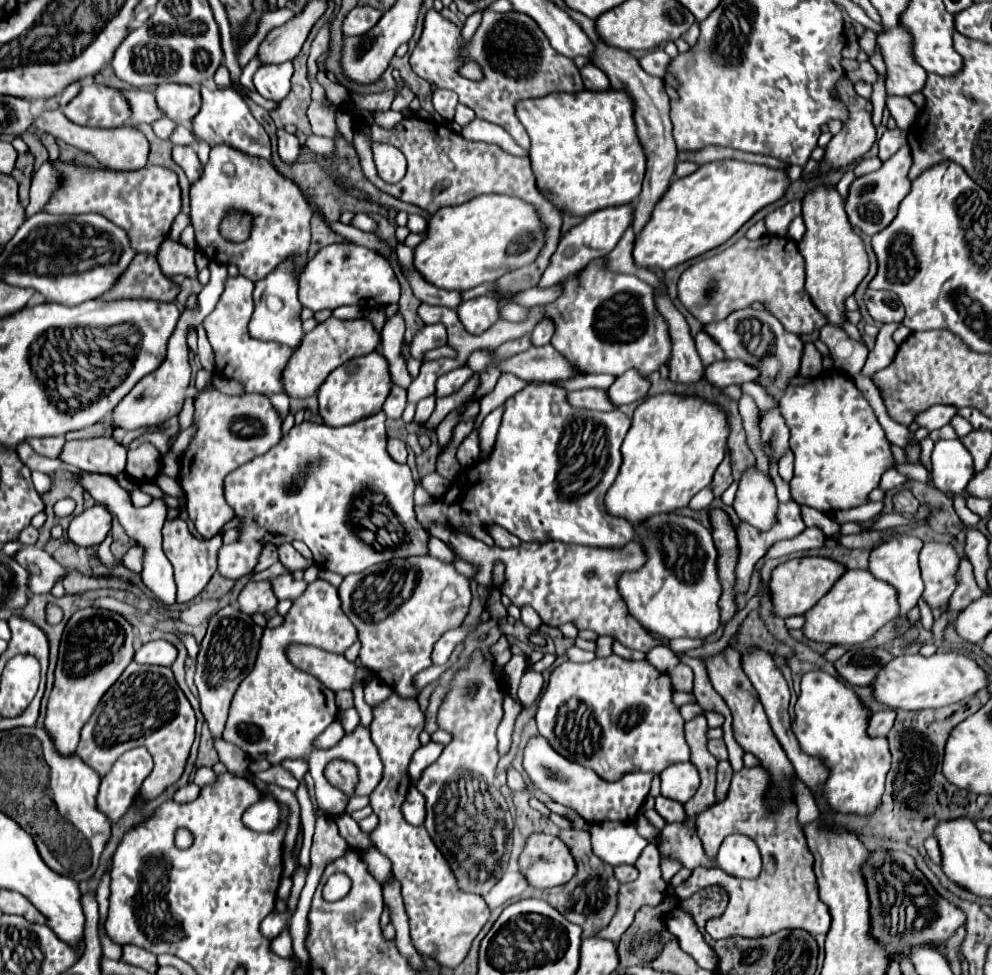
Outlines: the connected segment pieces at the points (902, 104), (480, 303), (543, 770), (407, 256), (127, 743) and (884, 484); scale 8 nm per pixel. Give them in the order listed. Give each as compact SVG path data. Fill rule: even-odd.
M886 96L886 106L900 129L908 129L916 119L919 109L908 97Z
M480 296L466 300L458 306L458 316L470 334L482 334L498 320L498 300L492 296Z
M534 736L528 740L522 764L534 788L548 794L554 802L574 808L590 824L604 822L604 820L634 822L640 806L644 804L644 798L650 792L650 782L654 778L654 772L636 772L636 774L626 774L616 782L606 782L592 768L580 766L560 756L542 736Z
M398 242L396 246L398 260L402 265L402 271L406 274L410 269L415 269L413 265L413 249L409 248L404 242Z
M132 662L120 676L120 682L116 682L116 686L104 694L100 706L96 706L96 714L92 714L88 726L82 730L76 754L96 770L100 778L104 778L124 750L146 746L154 758L154 770L142 782L136 798L144 798L140 802L150 802L180 780L194 742L194 726L194 710L178 688L172 670L166 666L144 666Z
M886 470L886 472L884 472L884 478L882 478L882 482L880 482L880 488L884 488L884 490L898 488L898 490L900 490L906 482L908 482L908 476L906 476L906 474L900 474L898 470Z

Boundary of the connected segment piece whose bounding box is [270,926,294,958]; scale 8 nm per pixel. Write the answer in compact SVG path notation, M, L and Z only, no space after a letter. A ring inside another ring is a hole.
M288 926L280 932L280 936L278 938L274 938L272 940L272 944L270 944L272 948L272 952L274 954L278 954L278 956L284 956L284 958L290 958L292 956L292 938L290 938L290 932L288 932Z

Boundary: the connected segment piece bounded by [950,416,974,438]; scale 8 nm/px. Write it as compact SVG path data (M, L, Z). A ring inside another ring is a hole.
M954 416L952 418L952 422L950 422L952 426L954 426L954 430L956 430L956 434L962 438L962 436L966 436L966 434L970 434L974 428L972 428L972 424L968 422L968 420L964 420L962 416Z

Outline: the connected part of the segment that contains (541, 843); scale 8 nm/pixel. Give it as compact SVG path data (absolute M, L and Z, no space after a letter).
M532 834L520 854L520 870L534 888L566 884L576 874L576 862L568 846L548 834Z

